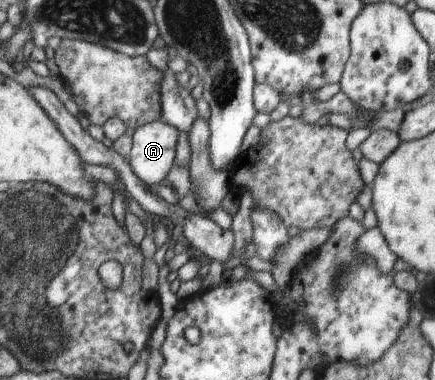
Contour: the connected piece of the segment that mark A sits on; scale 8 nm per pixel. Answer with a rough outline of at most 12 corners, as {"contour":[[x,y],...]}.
{"contour":[[160,119],[138,126],[129,159],[137,178],[166,183],[177,128]]}

